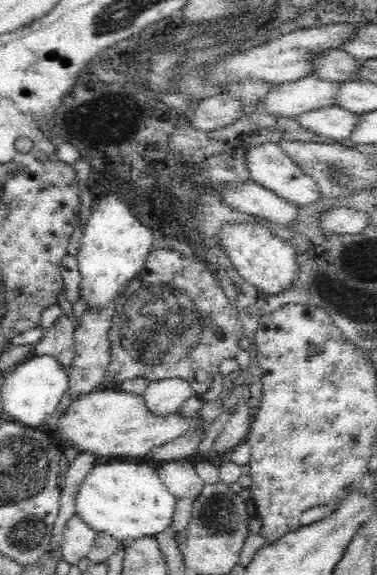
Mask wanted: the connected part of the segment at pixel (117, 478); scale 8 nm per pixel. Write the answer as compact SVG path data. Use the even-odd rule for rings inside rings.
M118 460L95 464L93 468L89 468L87 476L83 476L83 480L79 484L74 499L75 516L79 516L81 521L85 522L98 534L101 532L107 533L119 542L129 543L147 536L154 537L169 528L172 524L176 500L161 483L158 471L155 471L153 466L145 466L145 463L133 464Z

